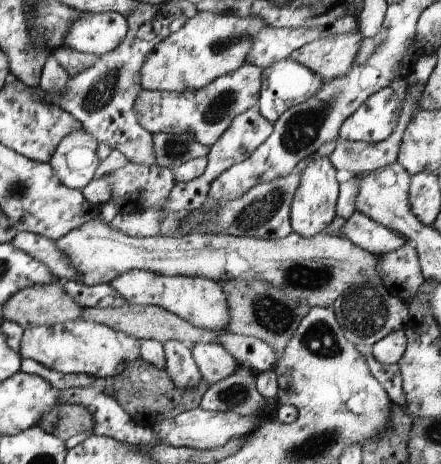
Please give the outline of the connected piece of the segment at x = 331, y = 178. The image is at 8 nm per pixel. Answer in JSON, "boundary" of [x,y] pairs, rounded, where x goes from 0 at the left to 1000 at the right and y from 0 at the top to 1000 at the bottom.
{"boundary":[[[710,338],[685,366],[678,405],[658,448],[664,496],[683,509],[721,506],[760,474],[766,422],[773,414],[773,399],[760,386],[764,369],[746,338]]]}

